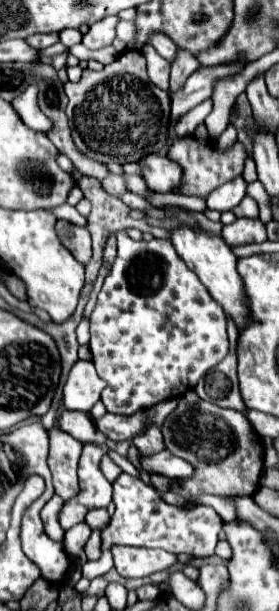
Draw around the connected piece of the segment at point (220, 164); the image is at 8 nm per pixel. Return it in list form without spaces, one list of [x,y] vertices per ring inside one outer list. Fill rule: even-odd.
[[[183,136],[183,138],[175,140],[167,152],[167,158],[177,162],[183,170],[181,186],[177,186],[177,190],[171,190],[171,192],[207,198],[207,194],[211,190],[215,190],[217,186],[237,178],[243,172],[243,164],[245,164],[247,156],[249,154],[241,142],[235,142],[229,150],[217,150],[217,148],[209,148],[209,142],[199,142],[195,136]]]

